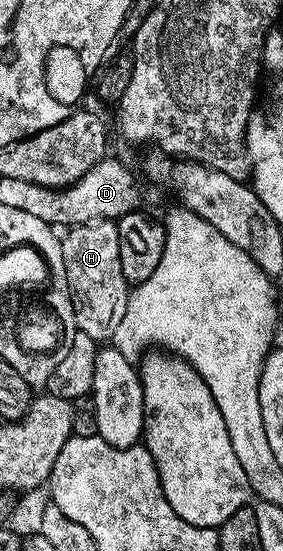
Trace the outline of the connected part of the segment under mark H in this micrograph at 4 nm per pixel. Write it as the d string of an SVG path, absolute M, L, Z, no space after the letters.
M116 220L90 221L89 224L69 227L63 233L60 245L77 329L90 334L94 341L111 341L114 330L118 330L118 325L122 323L122 317L126 314L126 302L130 291L126 274L122 274Z

